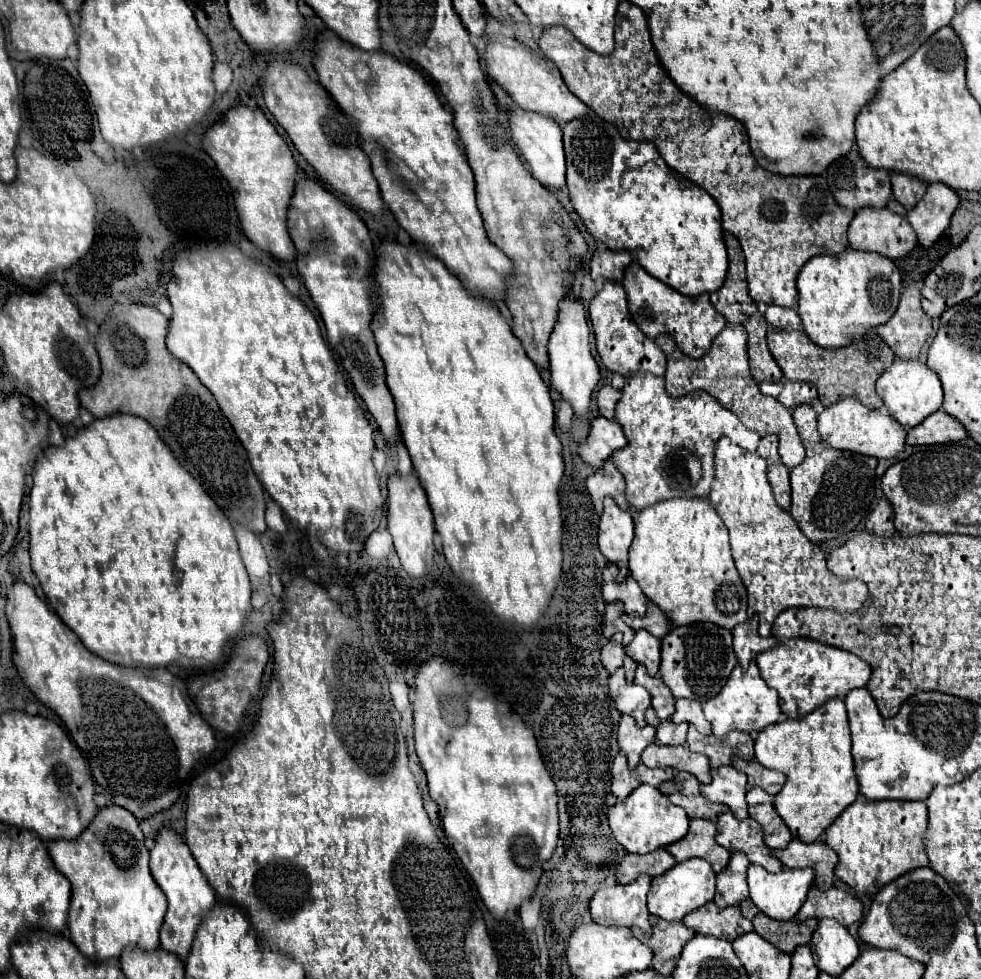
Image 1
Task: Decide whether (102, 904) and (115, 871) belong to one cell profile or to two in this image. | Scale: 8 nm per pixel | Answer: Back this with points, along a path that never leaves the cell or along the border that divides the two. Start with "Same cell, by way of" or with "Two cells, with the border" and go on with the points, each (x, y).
Same cell, by way of (114, 891)

